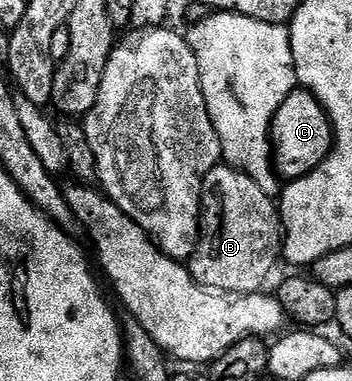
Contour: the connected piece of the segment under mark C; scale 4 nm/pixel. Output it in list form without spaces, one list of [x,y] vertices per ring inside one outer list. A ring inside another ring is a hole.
[[[295,90],[284,98],[270,123],[270,147],[274,170],[286,182],[299,180],[324,162],[334,147],[334,129],[330,127],[330,120],[314,95],[305,90]]]

